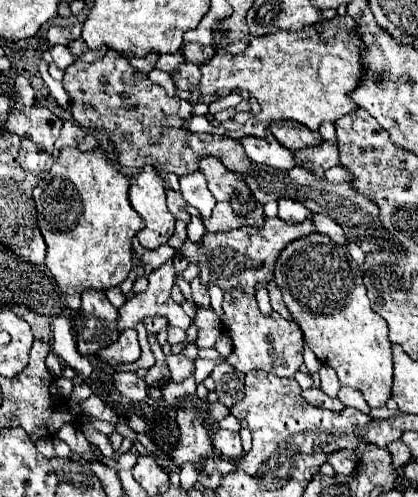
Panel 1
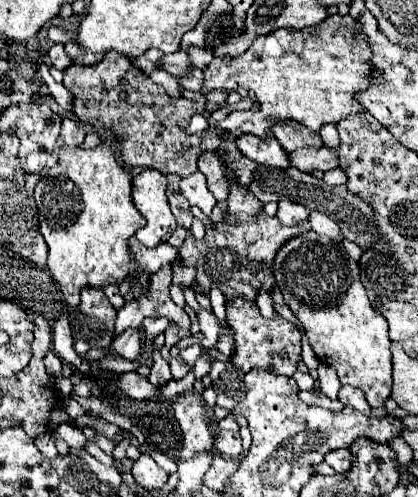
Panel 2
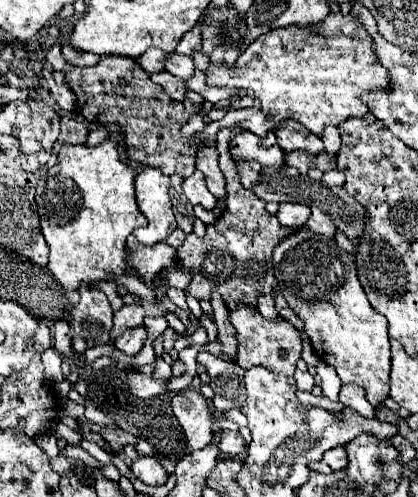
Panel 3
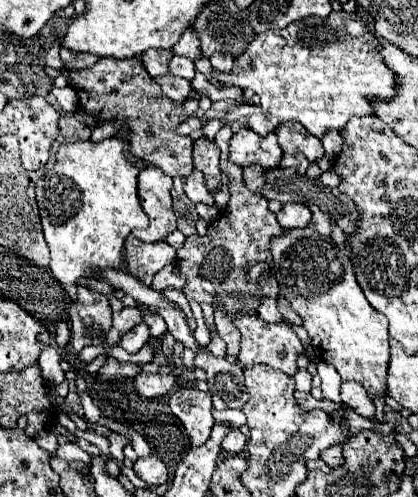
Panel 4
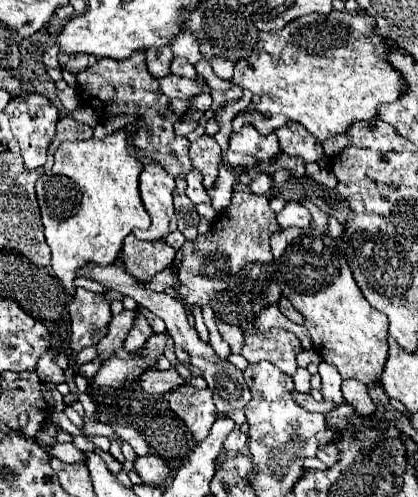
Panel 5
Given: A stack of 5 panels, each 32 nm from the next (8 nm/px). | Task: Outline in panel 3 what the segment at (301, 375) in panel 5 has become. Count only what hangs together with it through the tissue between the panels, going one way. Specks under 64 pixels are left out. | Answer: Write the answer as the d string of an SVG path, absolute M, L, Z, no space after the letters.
M296 372L294 374L294 380L296 380L296 384L298 384L298 390L312 390L312 386L314 386L314 378L310 376L310 372Z

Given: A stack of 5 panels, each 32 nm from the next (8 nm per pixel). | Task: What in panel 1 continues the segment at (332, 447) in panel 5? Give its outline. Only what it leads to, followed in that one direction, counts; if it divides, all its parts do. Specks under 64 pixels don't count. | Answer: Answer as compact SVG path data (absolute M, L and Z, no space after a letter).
M340 450L328 456L328 464L340 474L340 476L354 476L358 468L358 456L352 450Z

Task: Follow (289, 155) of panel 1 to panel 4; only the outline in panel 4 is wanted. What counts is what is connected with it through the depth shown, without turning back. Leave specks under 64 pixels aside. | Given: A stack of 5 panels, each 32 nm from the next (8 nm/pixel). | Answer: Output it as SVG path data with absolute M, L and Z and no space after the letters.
M240 128L230 140L230 160L238 166L262 164L264 168L278 168L282 160L282 148L276 142L276 134L258 136L250 128Z

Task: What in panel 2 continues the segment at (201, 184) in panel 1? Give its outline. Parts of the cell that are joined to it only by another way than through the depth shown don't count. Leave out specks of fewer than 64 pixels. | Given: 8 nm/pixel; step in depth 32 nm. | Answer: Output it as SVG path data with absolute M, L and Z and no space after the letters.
M194 172L188 178L182 178L180 192L190 202L190 206L198 206L206 216L210 216L210 212L216 204L216 198L206 188L206 180L204 180L202 172Z

